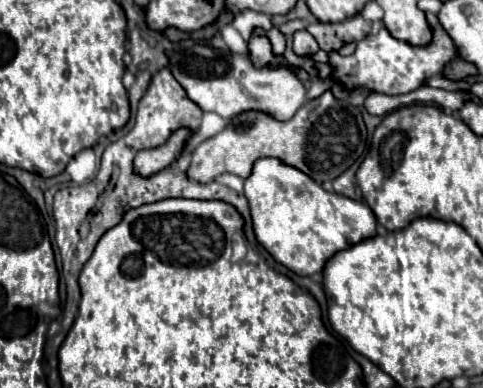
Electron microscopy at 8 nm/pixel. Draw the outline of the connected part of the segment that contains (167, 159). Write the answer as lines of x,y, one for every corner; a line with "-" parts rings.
187,127
177,129
163,145
147,149
147,151
139,151
135,157
135,175
139,177
151,177
163,169
167,169
183,151
187,139
191,137
191,131

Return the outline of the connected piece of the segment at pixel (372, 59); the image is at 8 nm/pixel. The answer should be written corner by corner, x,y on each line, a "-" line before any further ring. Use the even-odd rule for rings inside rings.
427,13
427,21
433,27
433,43
429,47
411,47
405,41
391,37
389,31
381,27
377,35
369,35
363,41
359,41
353,55
343,57
339,53
329,53
329,65
333,67
333,73
331,73
333,79
343,83
347,89
361,87
363,93
379,91
387,95
397,95
397,93
409,93
421,87
425,79
441,73
443,65
457,55
453,40
439,25
437,15

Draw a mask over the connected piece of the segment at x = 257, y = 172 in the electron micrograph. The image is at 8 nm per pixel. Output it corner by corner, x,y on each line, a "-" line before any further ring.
259,159
251,177
245,179
245,197
251,205
257,241
271,257
297,275
321,275
325,263
339,251
377,235
377,219
363,201
353,201
339,193
327,193
305,173
275,161

